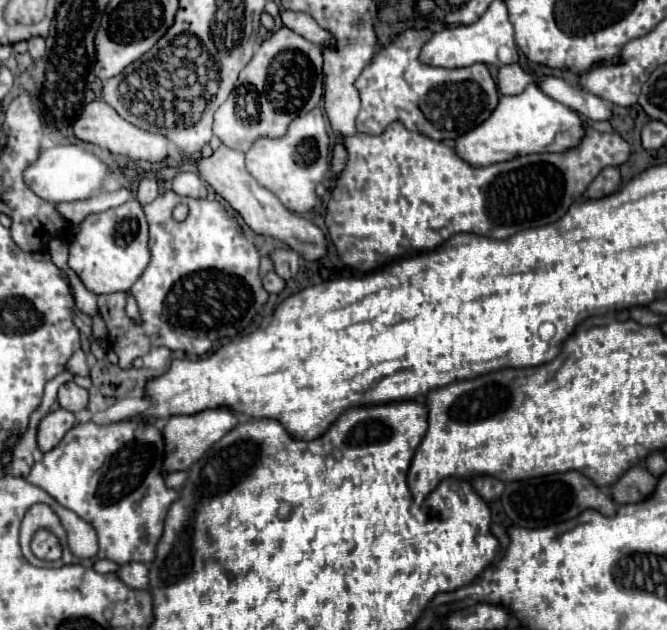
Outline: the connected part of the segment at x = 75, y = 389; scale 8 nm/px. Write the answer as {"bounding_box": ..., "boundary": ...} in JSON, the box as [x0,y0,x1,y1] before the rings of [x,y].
{"bounding_box":[57,381,89,413],"boundary":[[[69,381],[69,383],[65,383],[65,385],[59,387],[59,397],[57,399],[59,399],[59,405],[63,409],[67,409],[71,413],[79,413],[81,409],[87,407],[89,395],[87,395],[87,389],[83,389],[77,383]]]}

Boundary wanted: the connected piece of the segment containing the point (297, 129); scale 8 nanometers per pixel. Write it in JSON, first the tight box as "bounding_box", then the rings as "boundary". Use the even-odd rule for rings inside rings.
{"bounding_box":[247,109,331,213],"boundary":[[[313,109],[311,113],[291,121],[283,137],[257,139],[247,151],[247,171],[255,181],[259,181],[259,185],[271,189],[287,209],[293,213],[307,213],[317,203],[315,187],[329,169],[329,145],[331,139],[327,135],[323,113],[321,109]]]}

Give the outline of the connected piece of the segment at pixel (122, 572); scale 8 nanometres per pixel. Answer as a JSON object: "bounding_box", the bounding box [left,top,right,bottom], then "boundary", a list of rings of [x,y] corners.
{"bounding_box":[115,563,147,589],"boundary":[[[145,563],[119,565],[115,575],[131,589],[147,589],[147,565]]]}

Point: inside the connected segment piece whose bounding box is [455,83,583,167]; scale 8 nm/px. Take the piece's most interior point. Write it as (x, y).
(531, 122)

